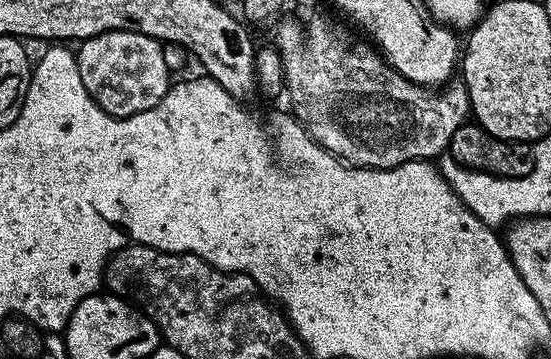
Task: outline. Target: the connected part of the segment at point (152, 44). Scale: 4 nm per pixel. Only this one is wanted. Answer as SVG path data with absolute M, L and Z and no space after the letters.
M107 31L83 40L79 47L80 49L78 48L75 52L75 56L78 70L82 75L82 82L90 97L106 113L119 119L130 117L134 113L154 109L154 105L158 105L158 101L162 101L166 97L170 86L170 78L168 79L170 59L169 56L168 59L164 56L165 48L159 39L151 39L142 33L134 33L133 31Z

